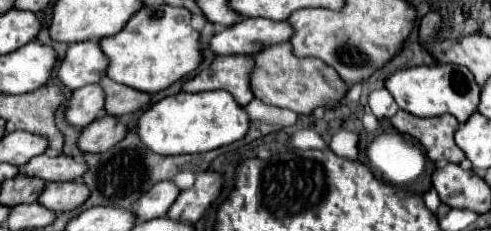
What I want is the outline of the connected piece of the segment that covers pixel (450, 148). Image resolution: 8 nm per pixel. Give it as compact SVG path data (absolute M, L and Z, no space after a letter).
M399 110L391 118L391 124L401 134L409 134L411 138L419 140L421 146L425 148L427 156L433 162L447 160L447 162L459 164L465 158L465 154L453 142L453 132L457 130L459 122L451 114L441 114L441 116L433 116L433 118L419 118L419 116L413 116L405 110Z

